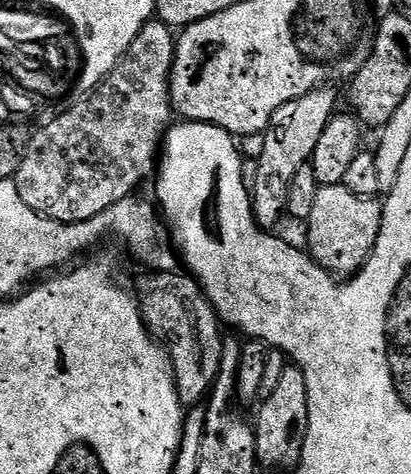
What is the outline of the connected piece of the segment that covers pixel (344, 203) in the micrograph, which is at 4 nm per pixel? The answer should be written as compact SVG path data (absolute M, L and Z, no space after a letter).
M343 183L319 187L314 206L306 221L307 251L316 263L337 278L348 278L363 268L378 242L384 205L371 196L359 196Z

